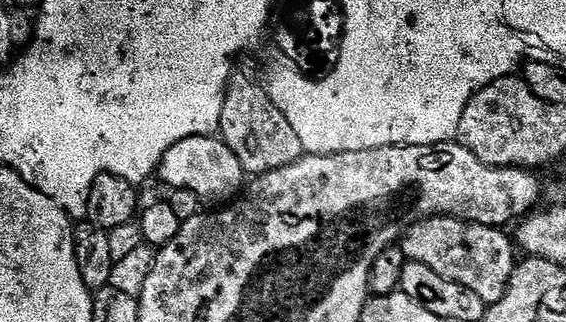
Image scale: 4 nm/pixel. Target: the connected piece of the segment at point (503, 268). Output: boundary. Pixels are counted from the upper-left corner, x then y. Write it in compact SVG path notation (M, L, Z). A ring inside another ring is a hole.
M431 216L408 229L398 247L404 252L405 261L430 266L434 274L442 274L442 278L450 278L450 282L458 282L458 286L474 290L474 294L478 294L487 306L506 294L506 286L518 263L513 237L506 233L504 228L472 224L453 216Z

